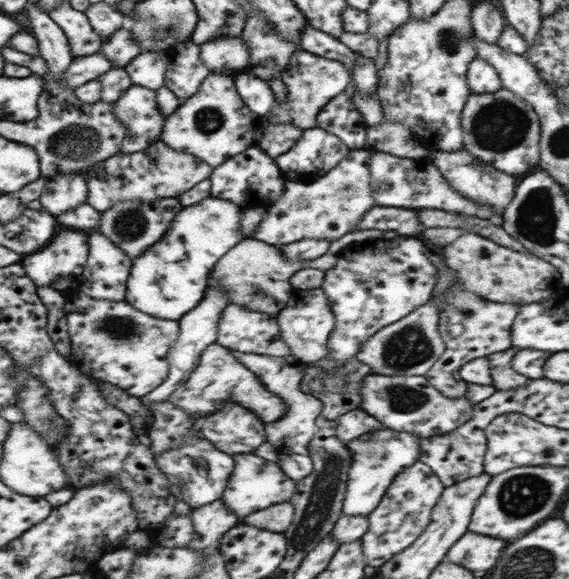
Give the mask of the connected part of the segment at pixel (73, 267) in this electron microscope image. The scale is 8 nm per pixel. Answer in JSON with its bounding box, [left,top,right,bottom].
[20,230,90,287]

